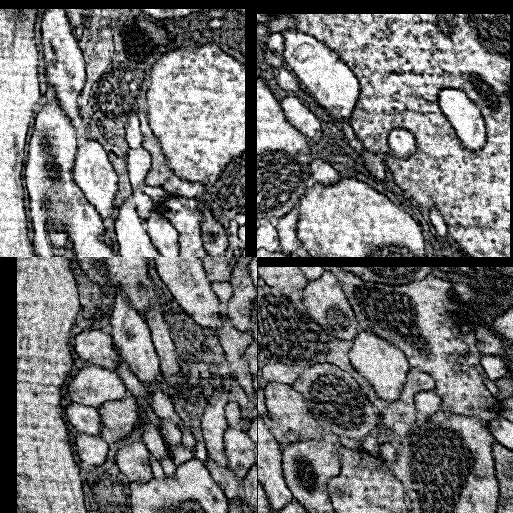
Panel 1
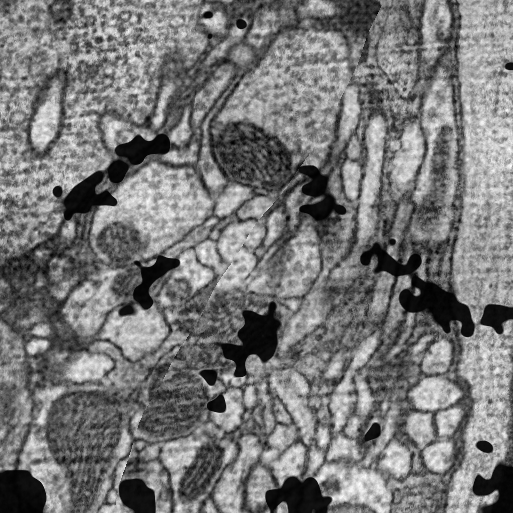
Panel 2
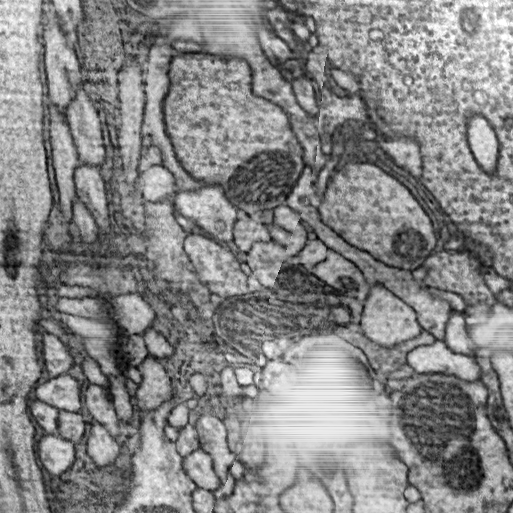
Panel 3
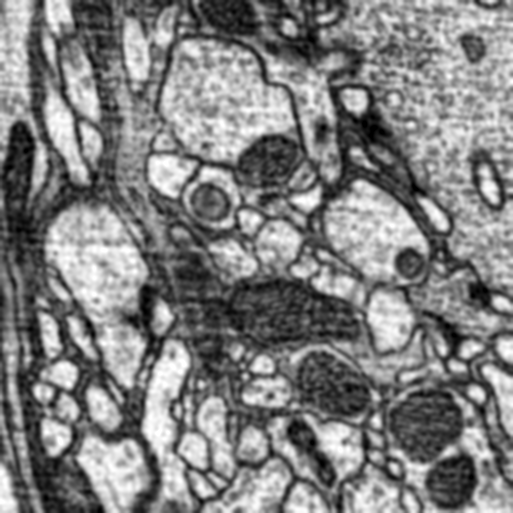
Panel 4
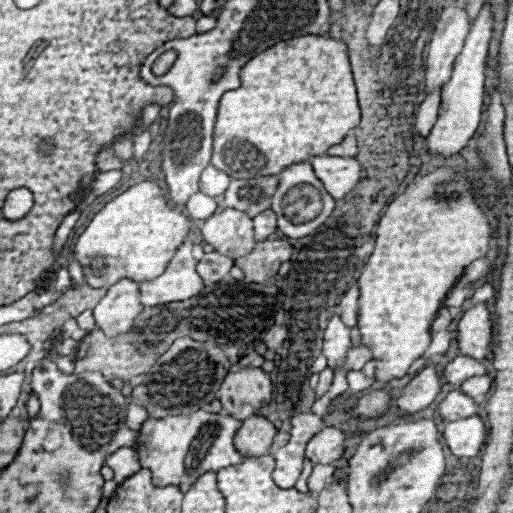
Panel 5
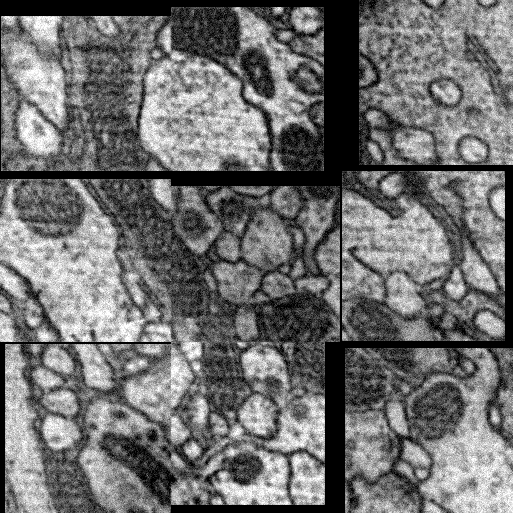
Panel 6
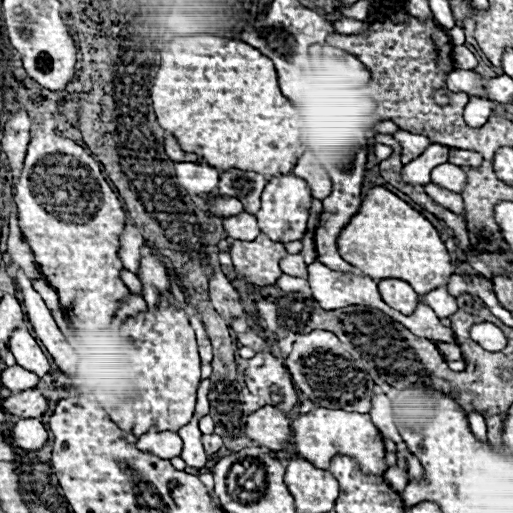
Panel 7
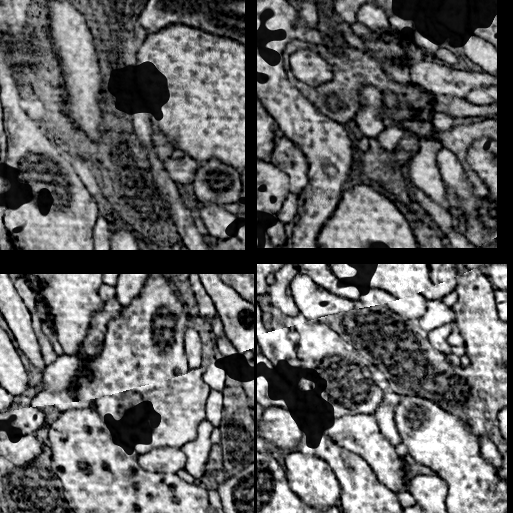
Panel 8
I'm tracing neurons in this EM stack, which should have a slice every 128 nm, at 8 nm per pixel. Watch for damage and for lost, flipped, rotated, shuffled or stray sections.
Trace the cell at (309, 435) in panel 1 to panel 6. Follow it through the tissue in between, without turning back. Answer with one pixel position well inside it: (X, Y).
(264, 368)

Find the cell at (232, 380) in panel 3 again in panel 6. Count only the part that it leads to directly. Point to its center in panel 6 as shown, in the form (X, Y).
(247, 322)

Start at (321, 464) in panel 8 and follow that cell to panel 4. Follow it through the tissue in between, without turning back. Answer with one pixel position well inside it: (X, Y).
(306, 511)

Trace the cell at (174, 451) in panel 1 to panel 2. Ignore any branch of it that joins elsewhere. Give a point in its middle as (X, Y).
(341, 447)

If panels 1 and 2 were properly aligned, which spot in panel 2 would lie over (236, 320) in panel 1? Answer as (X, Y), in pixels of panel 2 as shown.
(287, 333)

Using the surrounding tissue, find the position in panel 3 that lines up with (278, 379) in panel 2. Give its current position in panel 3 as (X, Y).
(224, 382)

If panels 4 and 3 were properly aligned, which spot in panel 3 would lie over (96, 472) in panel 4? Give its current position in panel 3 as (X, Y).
(92, 488)

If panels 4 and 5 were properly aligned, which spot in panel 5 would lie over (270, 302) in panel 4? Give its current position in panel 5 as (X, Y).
(242, 302)

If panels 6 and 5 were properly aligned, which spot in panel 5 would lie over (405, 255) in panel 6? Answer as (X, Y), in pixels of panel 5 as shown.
(114, 262)

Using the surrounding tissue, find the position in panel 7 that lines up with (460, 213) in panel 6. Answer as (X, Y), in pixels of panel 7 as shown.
(453, 220)

